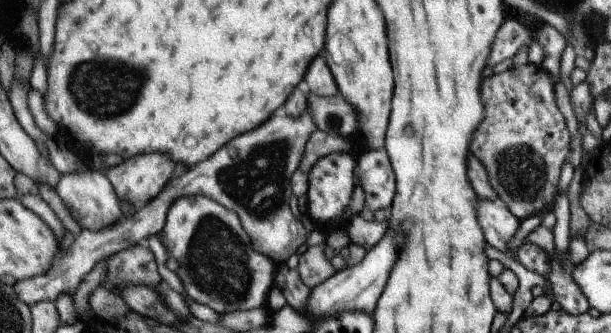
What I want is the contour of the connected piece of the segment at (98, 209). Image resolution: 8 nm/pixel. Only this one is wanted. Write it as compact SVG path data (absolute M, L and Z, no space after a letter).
M95 169L82 170L82 172L72 172L72 174L63 174L58 180L55 188L58 196L69 210L72 218L84 230L100 232L117 224L124 218L124 212L120 206L116 191L108 177L101 171Z

